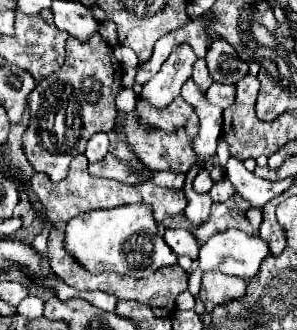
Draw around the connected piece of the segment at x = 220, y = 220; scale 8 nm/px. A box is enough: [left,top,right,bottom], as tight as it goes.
[195,194,255,244]

